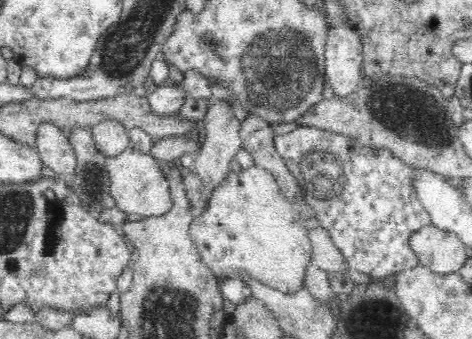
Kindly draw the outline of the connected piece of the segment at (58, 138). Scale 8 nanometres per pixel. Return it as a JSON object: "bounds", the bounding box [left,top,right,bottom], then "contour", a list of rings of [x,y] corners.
{"bounds":[34,122,74,179],"contour":[[[51,122],[36,126],[34,146],[44,164],[62,178],[67,179],[74,171],[74,149],[60,128]]]}

